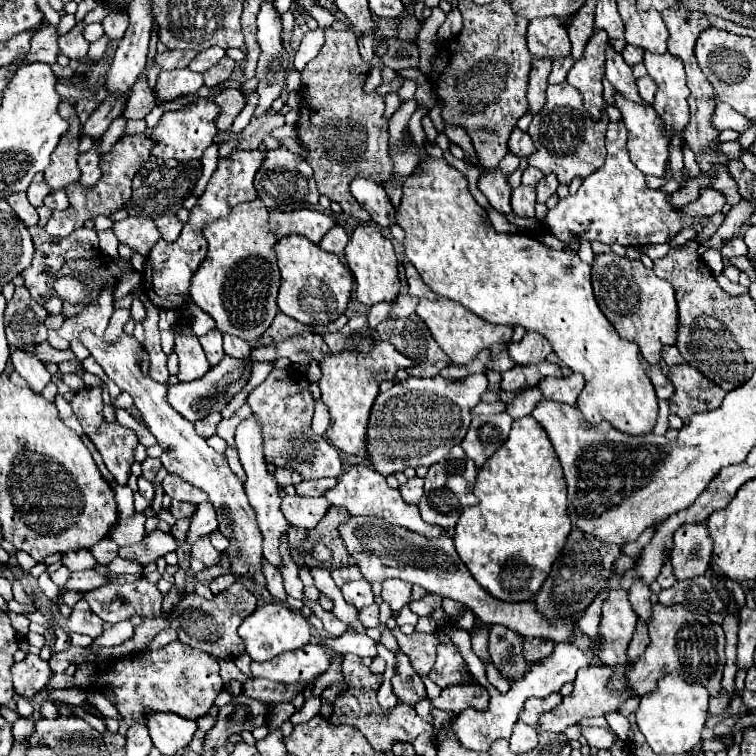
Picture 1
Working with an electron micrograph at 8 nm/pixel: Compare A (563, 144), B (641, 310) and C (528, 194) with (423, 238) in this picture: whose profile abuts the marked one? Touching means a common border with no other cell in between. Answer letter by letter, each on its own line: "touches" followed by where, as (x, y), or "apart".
A: apart
B: touches (607, 318)
C: apart

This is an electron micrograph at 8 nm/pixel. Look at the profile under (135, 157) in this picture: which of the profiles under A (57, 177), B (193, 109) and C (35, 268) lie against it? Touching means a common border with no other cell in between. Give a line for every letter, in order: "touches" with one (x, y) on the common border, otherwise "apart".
A: touches (70, 183)
B: touches (153, 143)
C: touches (61, 237)

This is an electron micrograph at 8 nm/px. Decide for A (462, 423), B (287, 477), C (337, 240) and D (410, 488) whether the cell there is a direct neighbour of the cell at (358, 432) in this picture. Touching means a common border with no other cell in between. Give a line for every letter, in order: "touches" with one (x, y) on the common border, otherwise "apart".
A: touches (368, 426)
B: apart
C: apart
D: apart

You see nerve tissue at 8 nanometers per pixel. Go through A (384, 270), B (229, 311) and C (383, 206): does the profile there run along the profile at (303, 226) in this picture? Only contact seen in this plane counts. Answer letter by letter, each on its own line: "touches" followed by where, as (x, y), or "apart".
A: apart
B: touches (269, 226)
C: apart

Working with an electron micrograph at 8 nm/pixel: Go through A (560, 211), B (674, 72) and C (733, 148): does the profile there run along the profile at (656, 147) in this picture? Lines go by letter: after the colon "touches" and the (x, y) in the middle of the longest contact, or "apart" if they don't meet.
A: touches (627, 149)
B: touches (662, 121)
C: apart

